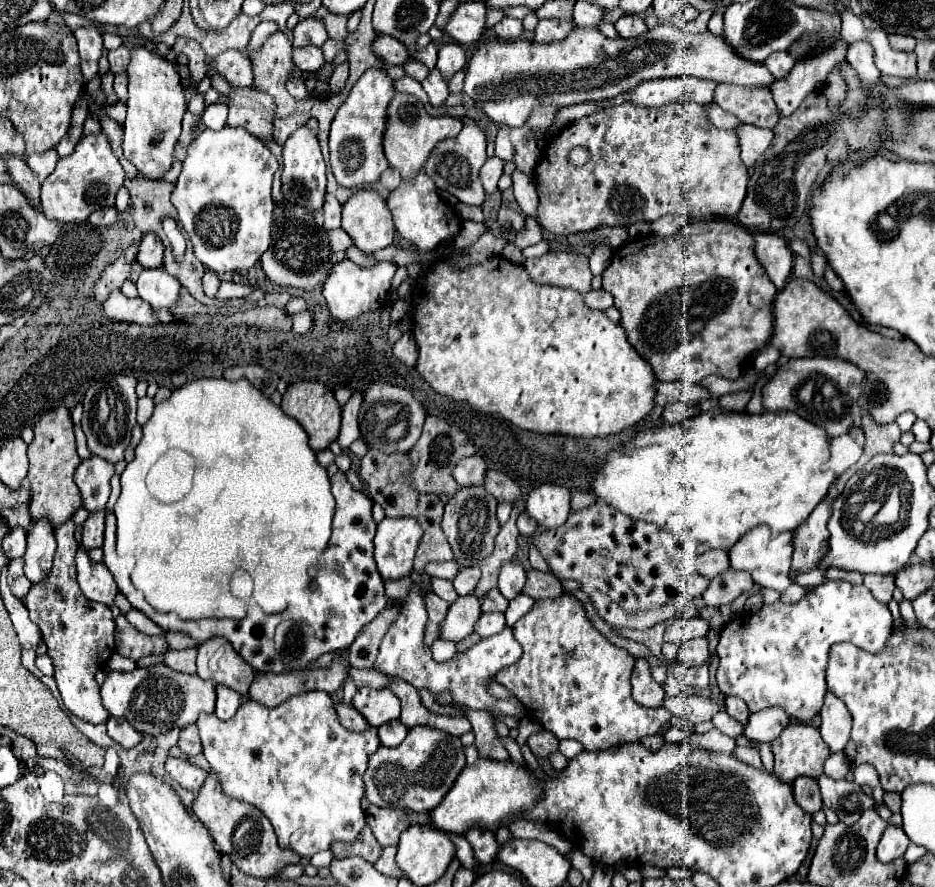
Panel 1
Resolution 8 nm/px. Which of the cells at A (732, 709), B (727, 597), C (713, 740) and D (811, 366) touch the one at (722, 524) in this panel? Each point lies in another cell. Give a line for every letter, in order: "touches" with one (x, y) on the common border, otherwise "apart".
A: apart
B: apart
C: apart
D: touches (803, 418)

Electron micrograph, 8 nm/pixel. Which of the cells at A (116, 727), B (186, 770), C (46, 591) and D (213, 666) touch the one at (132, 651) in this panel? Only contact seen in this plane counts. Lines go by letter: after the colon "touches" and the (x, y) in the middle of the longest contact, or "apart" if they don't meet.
A: apart
B: apart
C: touches (114, 634)
D: apart

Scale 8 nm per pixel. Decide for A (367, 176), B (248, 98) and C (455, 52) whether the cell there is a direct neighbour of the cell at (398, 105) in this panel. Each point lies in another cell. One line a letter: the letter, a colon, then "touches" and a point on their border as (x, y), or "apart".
A: touches (385, 130)
B: apart
C: apart

